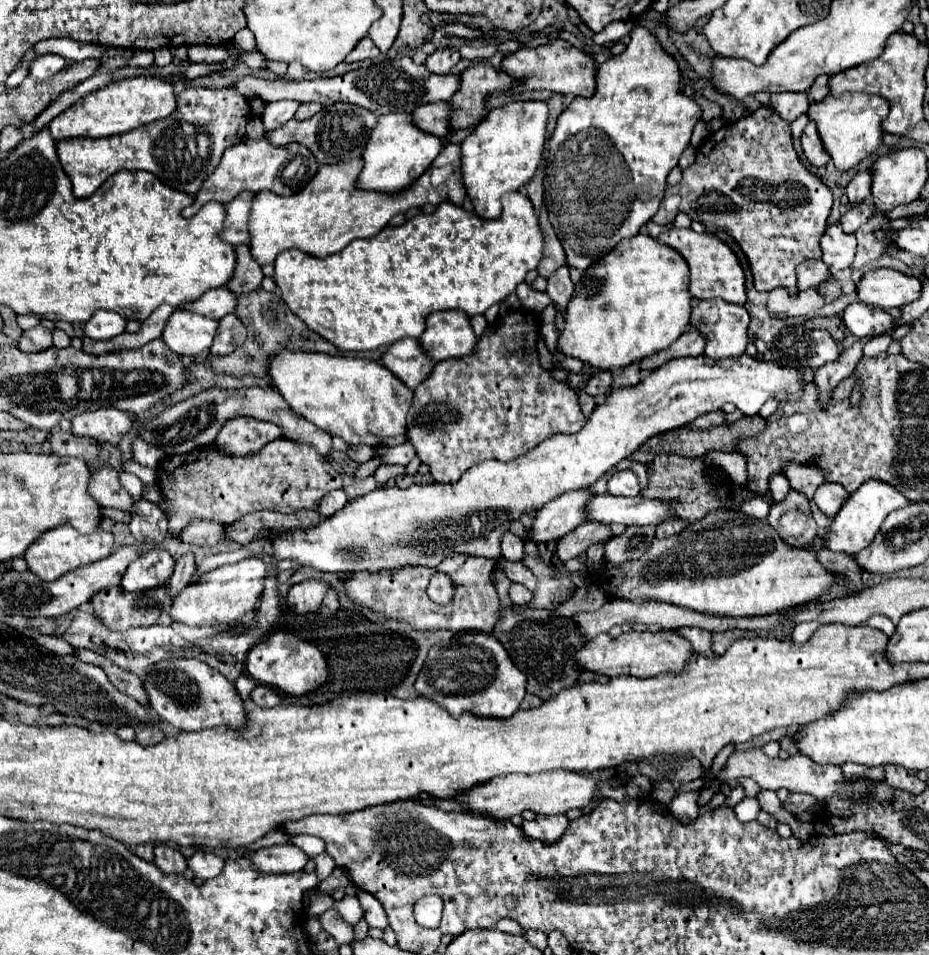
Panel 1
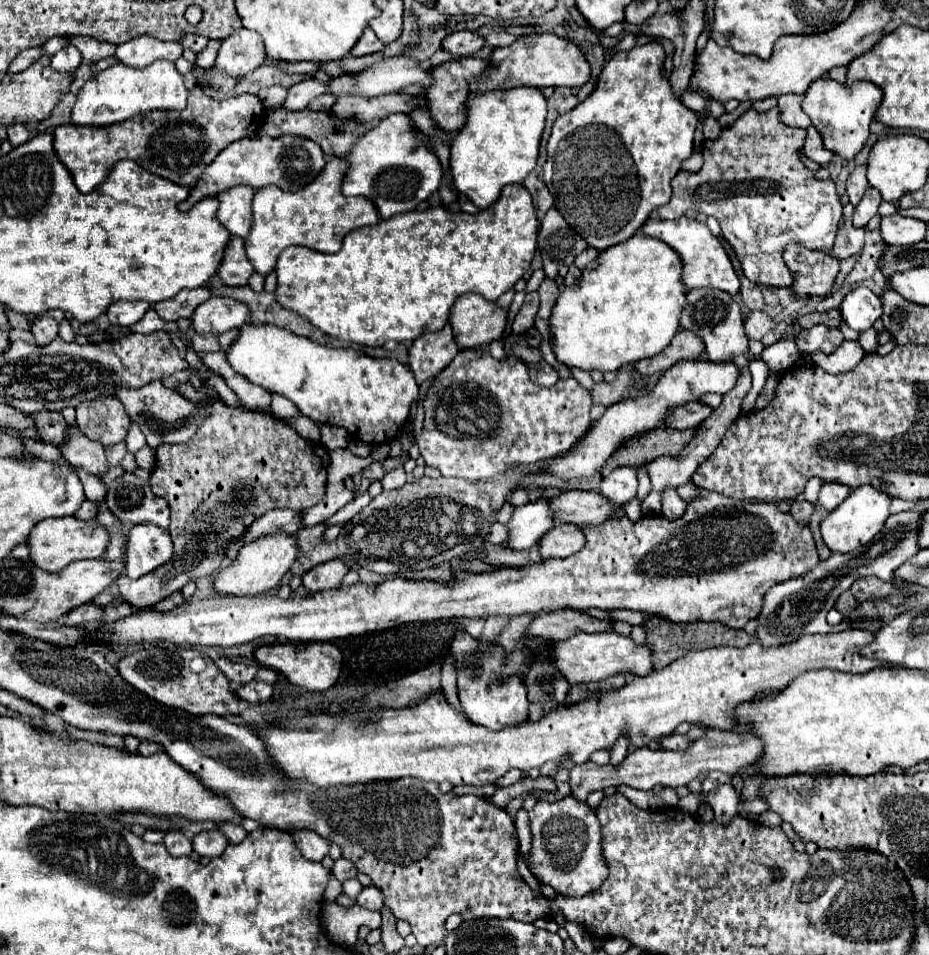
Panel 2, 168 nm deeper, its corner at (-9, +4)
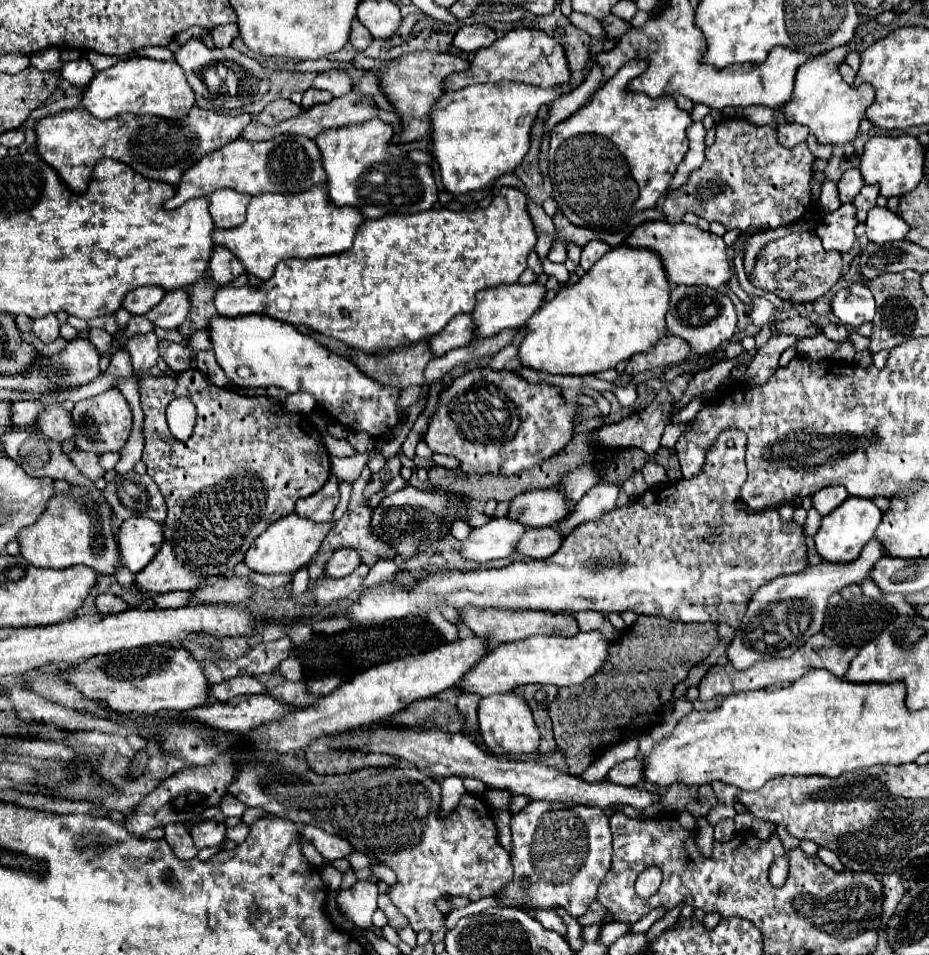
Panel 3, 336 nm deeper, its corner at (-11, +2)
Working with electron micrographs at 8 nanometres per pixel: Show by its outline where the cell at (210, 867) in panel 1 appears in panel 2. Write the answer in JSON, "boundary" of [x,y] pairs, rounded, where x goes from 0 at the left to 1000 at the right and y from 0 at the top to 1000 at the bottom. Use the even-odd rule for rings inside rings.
{"boundary":[[[228,868],[228,870],[217,870],[217,872],[211,872],[209,879],[207,879],[207,885],[209,885],[209,891],[215,895],[215,897],[235,897],[239,895],[239,891],[243,889],[245,885],[245,879],[239,870],[235,868]]]}

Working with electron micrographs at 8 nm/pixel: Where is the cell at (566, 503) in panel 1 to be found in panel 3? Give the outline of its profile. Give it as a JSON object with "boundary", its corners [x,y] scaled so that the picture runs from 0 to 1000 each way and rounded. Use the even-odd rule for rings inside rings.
{"boundary":[[[547,539],[543,541],[532,541],[527,543],[521,552],[512,554],[506,558],[504,566],[497,569],[497,583],[521,590],[538,583],[549,583],[555,579],[558,566],[566,558],[566,550],[549,543]]]}

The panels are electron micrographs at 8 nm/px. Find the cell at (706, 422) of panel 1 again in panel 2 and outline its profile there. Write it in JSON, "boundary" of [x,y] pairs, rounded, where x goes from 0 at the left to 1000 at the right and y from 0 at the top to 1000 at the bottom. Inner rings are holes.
{"boundary":[[[747,420],[747,422],[738,422],[738,426],[728,426],[726,430],[721,430],[721,435],[717,435],[717,441],[713,443],[726,449],[743,449],[743,447],[751,447],[764,432],[766,432],[764,426]]]}

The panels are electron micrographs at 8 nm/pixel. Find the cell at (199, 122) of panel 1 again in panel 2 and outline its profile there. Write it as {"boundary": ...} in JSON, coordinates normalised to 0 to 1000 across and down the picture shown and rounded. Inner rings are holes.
{"boundary":[[[209,91],[198,116],[161,116],[114,133],[90,133],[80,129],[62,131],[58,135],[58,158],[67,173],[78,181],[78,187],[88,202],[97,202],[105,196],[129,166],[142,166],[166,183],[198,196],[209,196],[233,162],[250,148],[276,141],[282,133],[282,125],[284,112],[276,99],[230,106],[217,91]]]}

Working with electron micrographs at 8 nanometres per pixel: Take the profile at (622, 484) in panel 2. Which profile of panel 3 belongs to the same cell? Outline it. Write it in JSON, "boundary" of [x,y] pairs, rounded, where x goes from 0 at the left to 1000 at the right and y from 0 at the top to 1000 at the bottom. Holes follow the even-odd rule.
{"boundary":[[[644,506],[642,510],[637,510],[624,523],[624,527],[618,529],[618,537],[614,537],[611,543],[601,550],[601,556],[607,558],[607,562],[609,562],[622,548],[646,543],[652,535],[663,533],[665,518],[667,518],[667,508],[663,508],[663,506]]]}

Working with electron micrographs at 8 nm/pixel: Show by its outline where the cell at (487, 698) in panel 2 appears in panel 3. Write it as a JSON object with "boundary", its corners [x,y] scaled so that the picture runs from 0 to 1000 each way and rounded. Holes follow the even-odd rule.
{"boundary":[[[553,726],[517,732],[517,736],[515,736],[515,761],[517,761],[521,778],[534,791],[540,791],[540,788],[573,791],[579,786],[581,770],[579,770],[575,753],[573,753],[573,745],[571,745],[568,736]]]}

